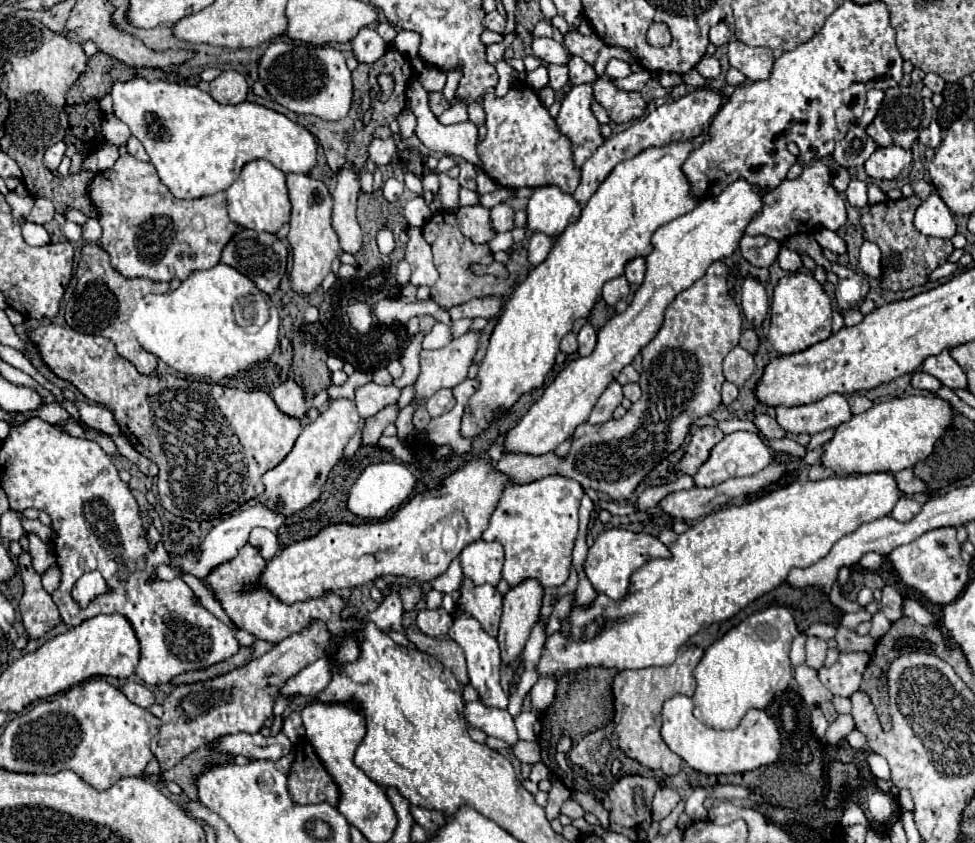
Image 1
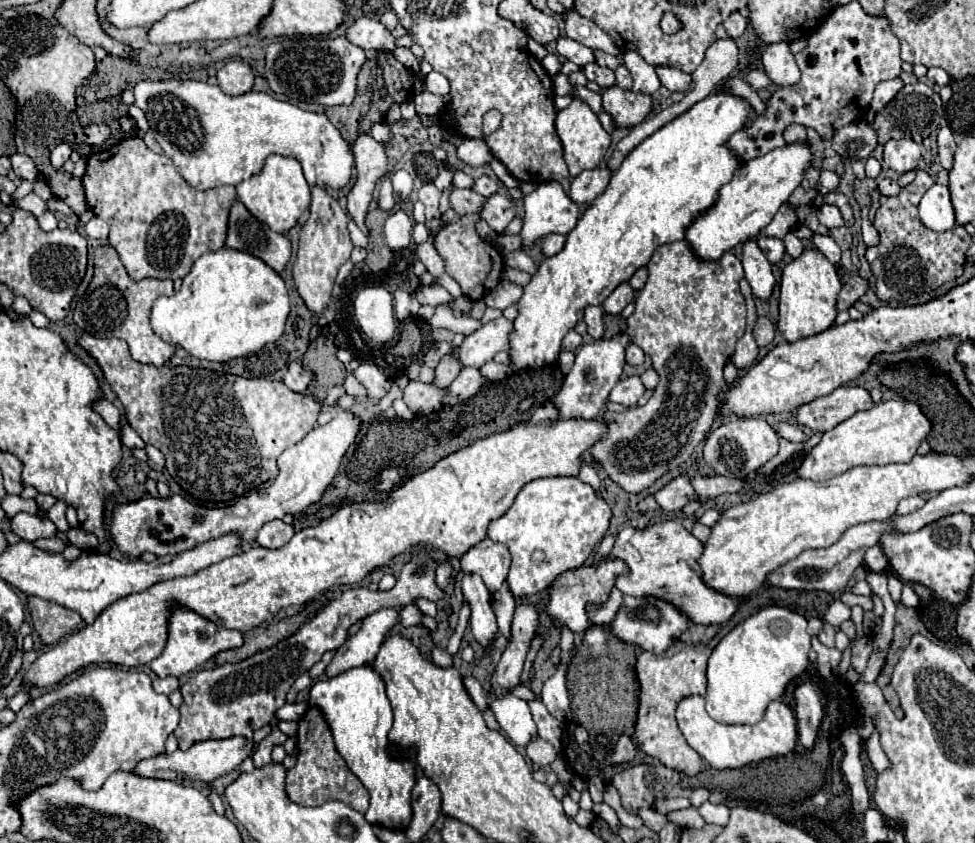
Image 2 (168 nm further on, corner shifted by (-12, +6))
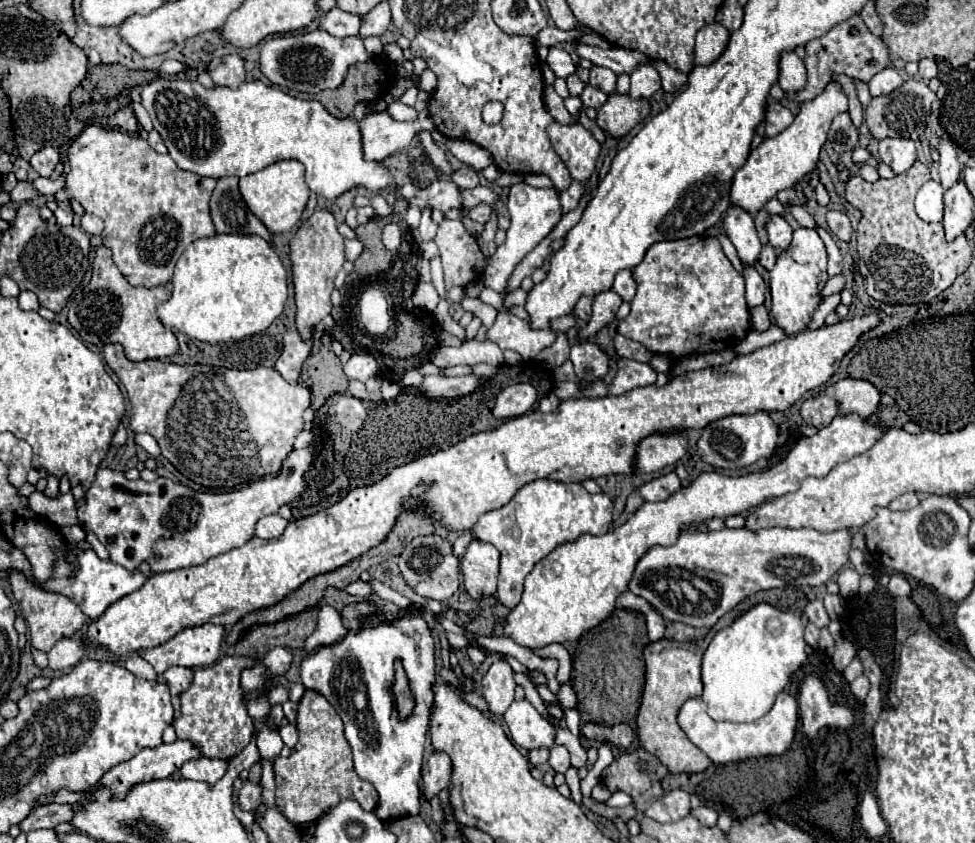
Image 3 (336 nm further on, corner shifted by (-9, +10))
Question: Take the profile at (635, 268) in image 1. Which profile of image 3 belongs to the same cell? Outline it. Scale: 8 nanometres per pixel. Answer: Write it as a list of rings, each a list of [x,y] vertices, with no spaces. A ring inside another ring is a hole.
[[[621,270],[621,272],[617,272],[611,290],[615,290],[625,302],[631,302],[633,296],[635,296],[635,288],[637,288],[637,284],[635,284],[635,280],[633,280],[633,276],[631,276],[631,270]]]

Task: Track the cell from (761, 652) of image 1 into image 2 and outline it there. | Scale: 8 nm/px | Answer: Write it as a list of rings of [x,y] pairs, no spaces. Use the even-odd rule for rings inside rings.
[[[768,606],[760,612],[752,614],[744,622],[740,622],[734,630],[730,630],[720,644],[714,648],[708,660],[708,692],[706,692],[706,712],[722,724],[756,724],[762,720],[766,706],[772,700],[778,700],[786,684],[800,676],[808,666],[810,652],[810,634],[806,632],[806,618],[790,608]]]

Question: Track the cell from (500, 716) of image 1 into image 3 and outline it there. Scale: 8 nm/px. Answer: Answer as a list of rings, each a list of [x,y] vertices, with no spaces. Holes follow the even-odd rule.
[[[515,700],[503,718],[505,718],[511,738],[517,746],[521,746],[525,750],[555,746],[555,726],[547,718],[543,718],[531,706],[531,702]]]

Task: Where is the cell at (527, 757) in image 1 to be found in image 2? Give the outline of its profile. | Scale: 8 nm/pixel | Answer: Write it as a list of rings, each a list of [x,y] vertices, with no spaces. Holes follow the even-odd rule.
[[[536,736],[536,738],[532,738],[530,744],[526,746],[526,754],[528,754],[528,758],[530,758],[534,764],[538,764],[538,766],[548,766],[548,764],[552,764],[552,762],[556,760],[558,750],[556,750],[550,742],[546,742],[546,740],[542,740],[540,736]]]

